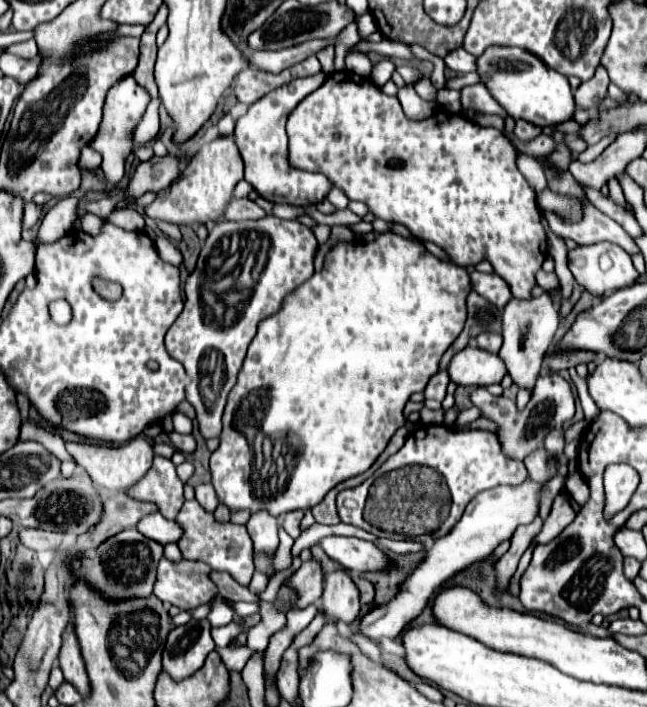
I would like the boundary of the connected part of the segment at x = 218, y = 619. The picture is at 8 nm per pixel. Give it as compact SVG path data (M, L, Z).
M214 596L210 600L210 614L208 614L208 621L211 627L221 627L229 624L232 621L232 609L224 604L220 604L222 598Z

